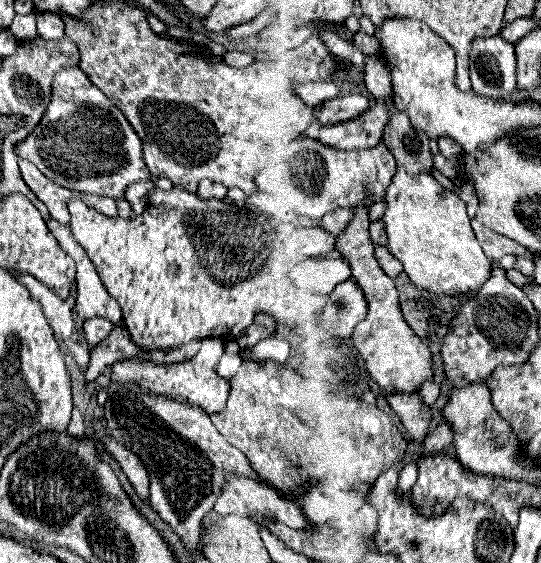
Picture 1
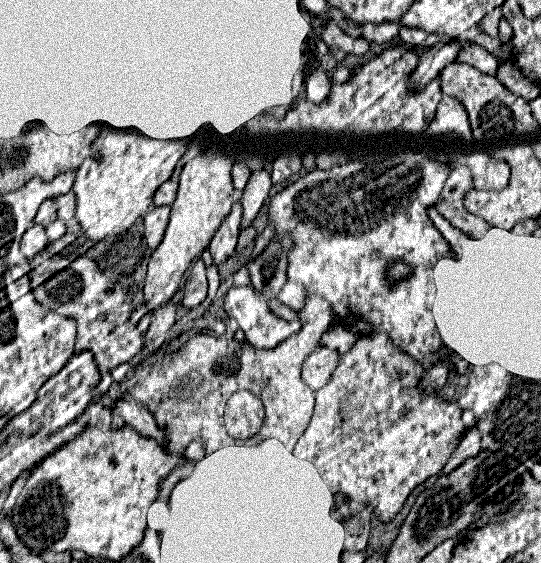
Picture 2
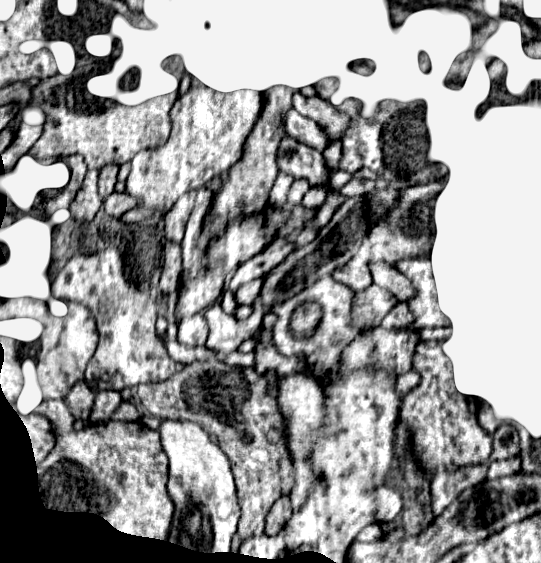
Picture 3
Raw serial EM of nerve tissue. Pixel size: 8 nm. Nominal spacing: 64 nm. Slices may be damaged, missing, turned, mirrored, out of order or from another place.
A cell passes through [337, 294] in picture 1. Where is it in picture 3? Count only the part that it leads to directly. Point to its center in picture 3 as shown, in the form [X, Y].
[192, 330]

